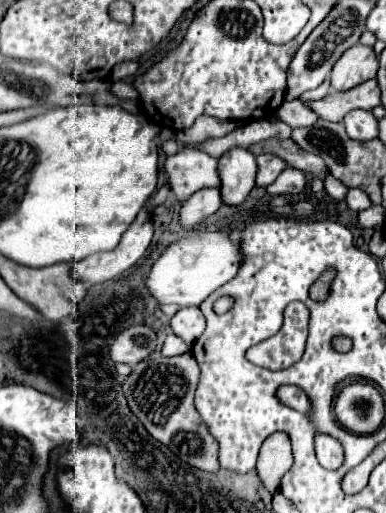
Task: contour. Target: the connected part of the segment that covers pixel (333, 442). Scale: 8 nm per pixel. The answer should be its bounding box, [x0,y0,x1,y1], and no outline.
[315,436,343,470]

